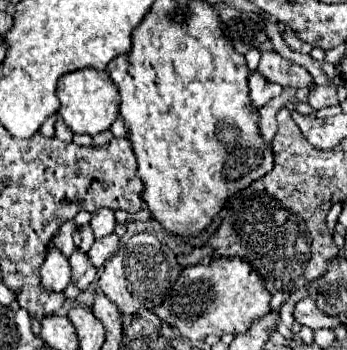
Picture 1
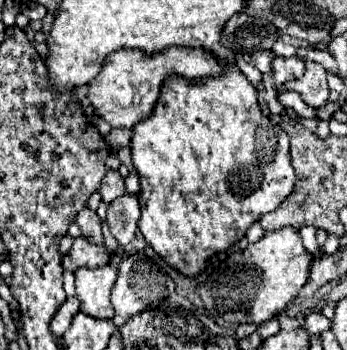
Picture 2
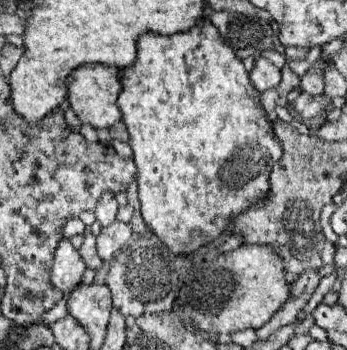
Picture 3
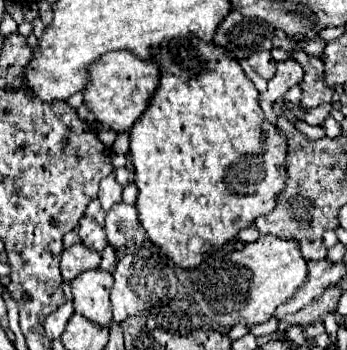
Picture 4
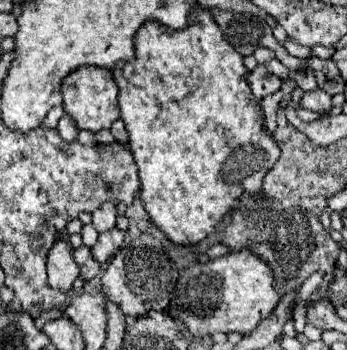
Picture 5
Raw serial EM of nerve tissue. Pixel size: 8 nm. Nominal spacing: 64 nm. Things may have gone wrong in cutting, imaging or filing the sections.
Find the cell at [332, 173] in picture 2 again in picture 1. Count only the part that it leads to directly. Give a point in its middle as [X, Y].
[279, 225]

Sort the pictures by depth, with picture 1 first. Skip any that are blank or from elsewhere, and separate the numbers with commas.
1, 5, 3, 4, 2

